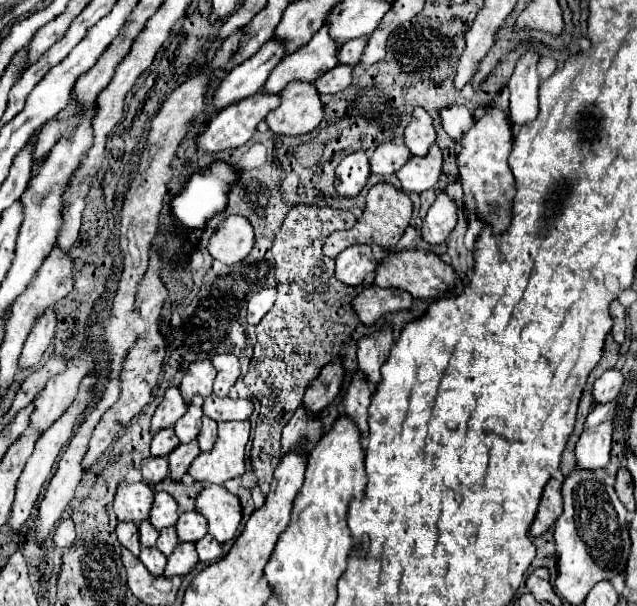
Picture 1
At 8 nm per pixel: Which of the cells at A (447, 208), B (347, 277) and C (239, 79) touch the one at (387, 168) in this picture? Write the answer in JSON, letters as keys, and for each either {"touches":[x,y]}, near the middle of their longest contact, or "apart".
{"A":"apart","B":"apart","C":"apart"}

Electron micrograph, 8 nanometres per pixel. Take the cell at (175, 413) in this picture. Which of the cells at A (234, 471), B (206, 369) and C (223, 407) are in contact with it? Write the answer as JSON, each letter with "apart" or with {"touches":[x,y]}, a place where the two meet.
{"A":"apart","B":{"touches":[181,396]},"C":"apart"}

